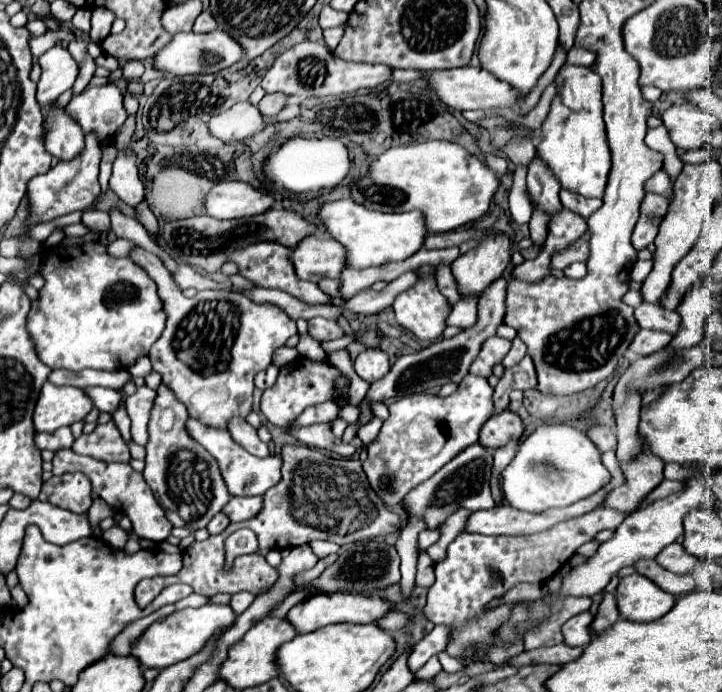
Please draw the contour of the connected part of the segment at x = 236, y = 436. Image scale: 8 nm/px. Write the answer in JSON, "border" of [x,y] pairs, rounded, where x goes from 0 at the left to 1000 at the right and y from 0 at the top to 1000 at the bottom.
{"border":[[[321,605],[316,611],[316,623],[321,629],[321,634],[335,643],[343,655],[355,658],[355,660],[371,660],[371,643],[360,637],[360,632],[355,629],[355,620],[341,608],[341,605]]]}

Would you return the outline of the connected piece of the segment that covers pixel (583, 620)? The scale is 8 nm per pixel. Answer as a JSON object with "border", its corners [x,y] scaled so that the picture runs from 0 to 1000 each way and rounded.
{"border":[[[806,886],[806,889],[792,892],[792,895],[778,906],[781,929],[789,932],[789,935],[812,935],[812,932],[820,926],[817,900],[820,900],[820,889],[817,889],[817,886]]]}

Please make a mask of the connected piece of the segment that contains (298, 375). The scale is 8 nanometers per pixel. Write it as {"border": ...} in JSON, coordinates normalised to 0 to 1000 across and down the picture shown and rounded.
{"border":[[[416,516],[413,520],[388,532],[382,553],[374,562],[368,562],[366,571],[363,571],[360,597],[377,614],[382,614],[388,620],[396,620],[424,588],[449,582],[460,574],[460,562],[463,562],[460,553],[463,553],[465,545],[471,545],[471,536],[463,533],[460,527]]]}

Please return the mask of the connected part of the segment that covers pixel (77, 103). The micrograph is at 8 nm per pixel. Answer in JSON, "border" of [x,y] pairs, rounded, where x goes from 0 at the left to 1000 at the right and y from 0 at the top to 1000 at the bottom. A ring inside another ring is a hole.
{"border":[[[161,123],[119,126],[119,132],[100,140],[91,158],[119,192],[133,189],[139,204],[144,204],[158,198],[177,166],[169,143],[172,137]]]}

